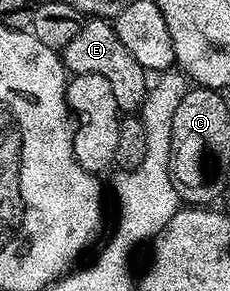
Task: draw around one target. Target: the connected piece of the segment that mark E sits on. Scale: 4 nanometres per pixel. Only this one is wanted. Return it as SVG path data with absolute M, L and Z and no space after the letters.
M86 19L79 34L75 34L71 42L67 42L63 50L63 63L70 73L78 76L100 74L102 78L107 78L107 82L111 82L117 107L125 114L136 113L149 91L151 80L147 75L147 69L139 66L135 58L131 58L131 50L127 50L123 42L119 42L119 34L115 34L108 19Z

